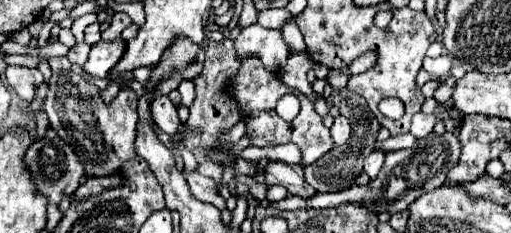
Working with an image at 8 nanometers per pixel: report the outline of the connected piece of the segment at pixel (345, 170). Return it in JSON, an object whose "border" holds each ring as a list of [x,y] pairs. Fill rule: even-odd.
{"border":[[[343,87],[343,89],[335,89],[331,93],[331,101],[333,105],[339,109],[341,115],[345,115],[349,121],[351,121],[351,127],[353,127],[353,135],[349,139],[349,143],[341,145],[341,147],[333,147],[329,153],[325,153],[317,163],[313,165],[307,165],[303,167],[305,171],[305,181],[319,193],[329,193],[329,191],[341,191],[341,189],[347,189],[349,185],[355,183],[355,179],[359,177],[359,173],[363,171],[363,161],[365,157],[373,151],[373,145],[377,141],[377,133],[381,129],[377,117],[373,115],[373,111],[369,109],[367,101],[353,93],[351,89]]]}

